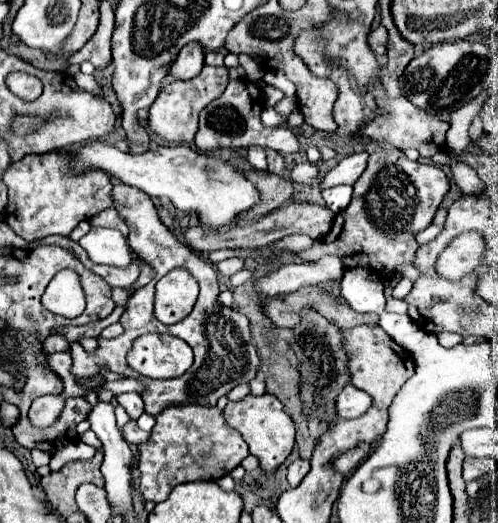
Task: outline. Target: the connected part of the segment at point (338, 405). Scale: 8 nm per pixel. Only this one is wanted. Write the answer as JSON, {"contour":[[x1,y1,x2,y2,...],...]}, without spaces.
{"contour":[[347,384,341,394,337,396,335,402,335,414,339,418,359,418,361,414,367,412,371,406,371,396,365,394,363,390,355,388,353,384]]}

